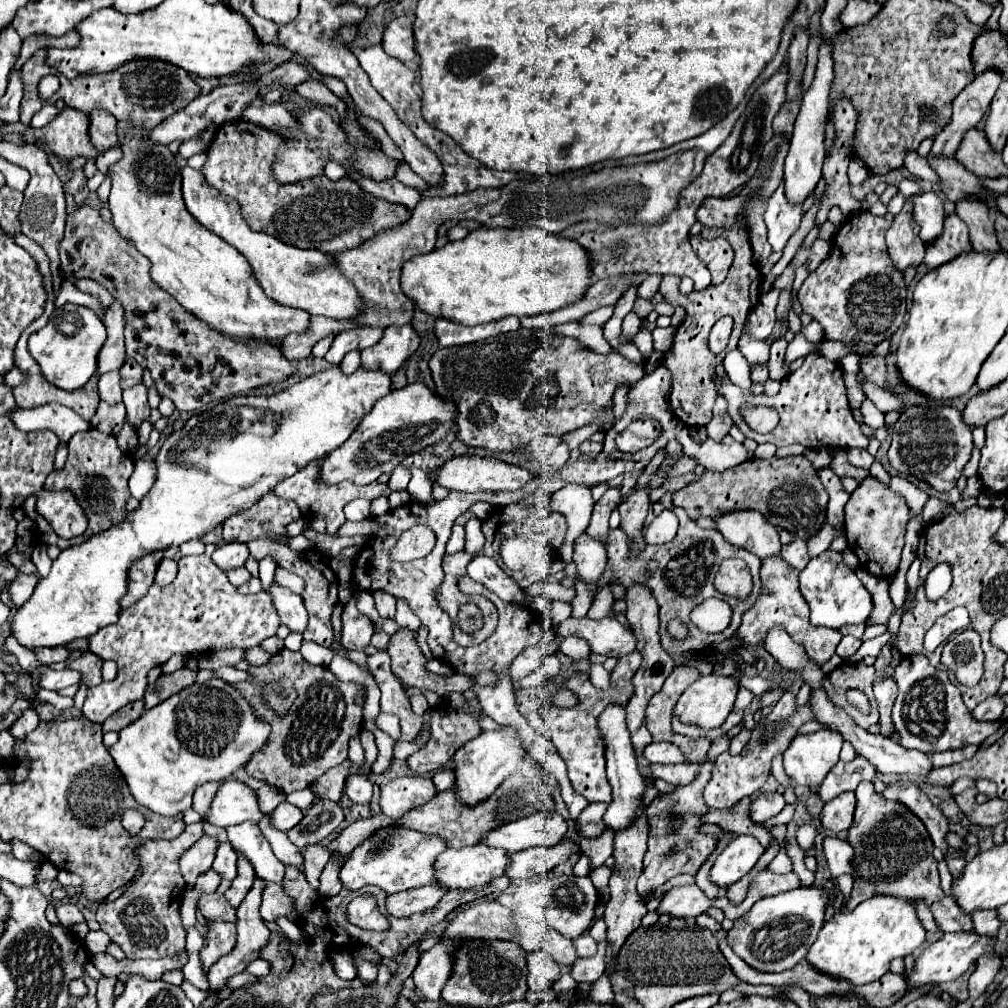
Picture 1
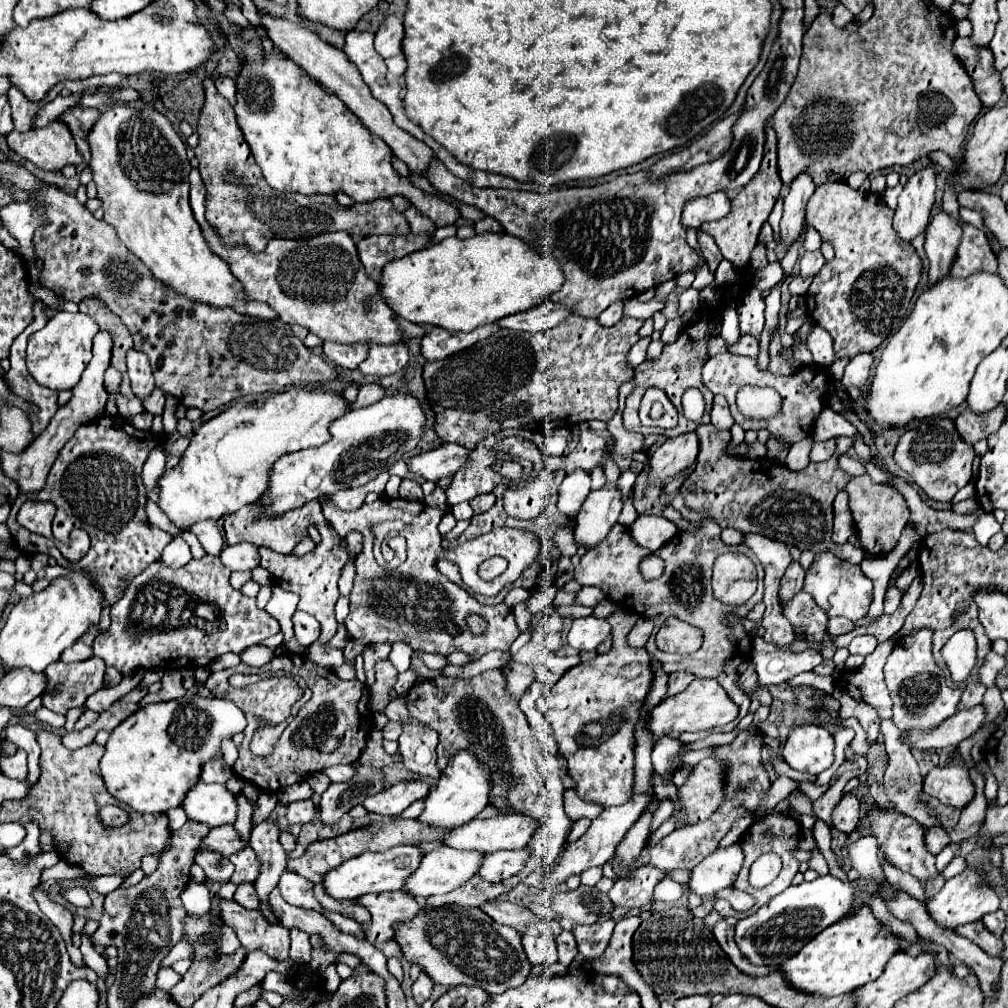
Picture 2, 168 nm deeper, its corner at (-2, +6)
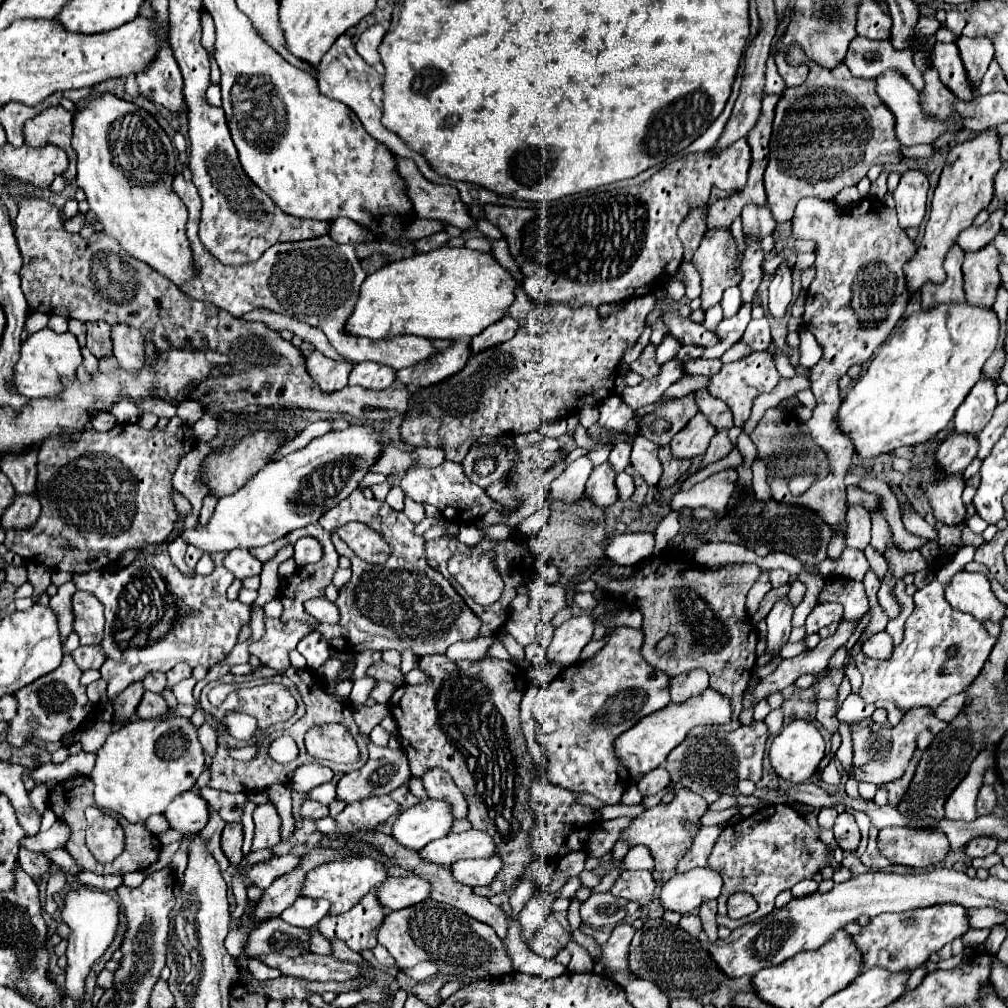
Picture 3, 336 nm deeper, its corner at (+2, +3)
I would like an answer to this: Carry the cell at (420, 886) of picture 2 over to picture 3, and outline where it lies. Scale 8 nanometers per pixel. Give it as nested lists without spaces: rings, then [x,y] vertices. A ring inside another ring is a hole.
[[[415,874],[389,878],[379,890],[377,898],[387,910],[401,910],[413,904],[423,902],[431,894],[431,884],[425,878],[419,878]]]

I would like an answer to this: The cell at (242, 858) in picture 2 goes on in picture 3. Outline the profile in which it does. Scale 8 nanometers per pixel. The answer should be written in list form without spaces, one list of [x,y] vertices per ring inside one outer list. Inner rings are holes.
[[[273,856],[269,860],[249,866],[243,876],[249,884],[265,890],[275,878],[291,872],[297,866],[297,862],[299,862],[299,858],[295,858],[295,856]]]

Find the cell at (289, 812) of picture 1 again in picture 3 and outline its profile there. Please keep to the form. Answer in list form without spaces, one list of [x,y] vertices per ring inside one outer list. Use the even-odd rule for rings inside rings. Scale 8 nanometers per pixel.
[[[307,800],[307,802],[303,802],[299,814],[303,820],[319,820],[319,818],[325,818],[329,814],[329,810],[327,810],[327,806],[323,806],[319,802]]]

